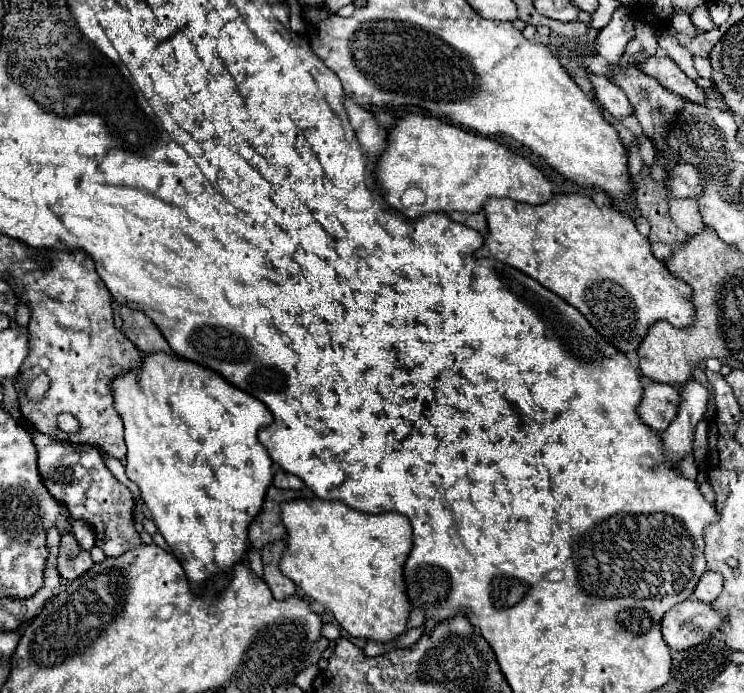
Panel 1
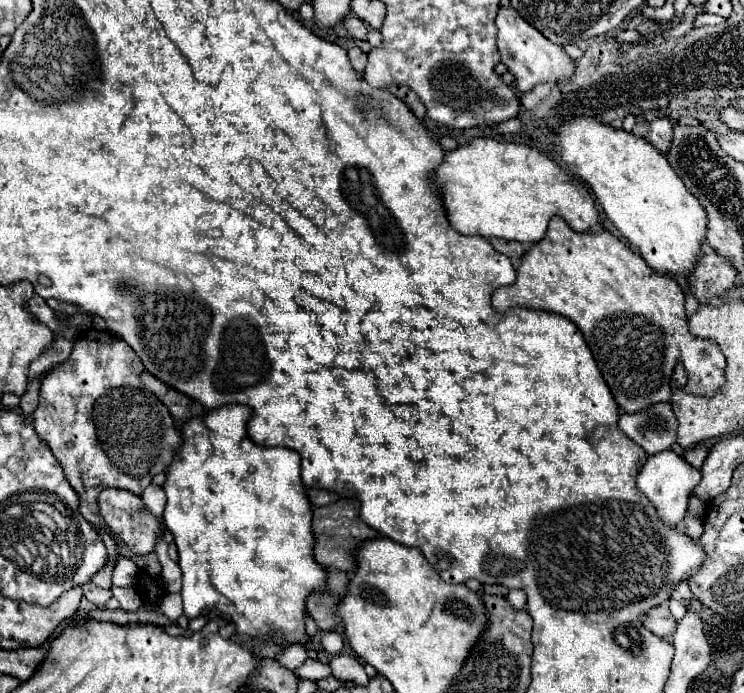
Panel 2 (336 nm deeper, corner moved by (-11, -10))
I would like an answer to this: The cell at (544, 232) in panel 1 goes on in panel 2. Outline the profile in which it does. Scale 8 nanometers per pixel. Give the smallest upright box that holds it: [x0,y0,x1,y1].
[492,216,726,414]

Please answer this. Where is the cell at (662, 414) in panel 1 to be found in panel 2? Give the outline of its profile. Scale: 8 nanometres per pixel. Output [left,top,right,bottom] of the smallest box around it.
[618,402,678,454]

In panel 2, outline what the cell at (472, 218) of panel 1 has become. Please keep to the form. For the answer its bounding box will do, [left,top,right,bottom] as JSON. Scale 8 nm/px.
[488,238,526,262]

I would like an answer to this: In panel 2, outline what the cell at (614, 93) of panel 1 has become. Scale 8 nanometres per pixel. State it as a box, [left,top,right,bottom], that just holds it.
[648,118,672,152]

